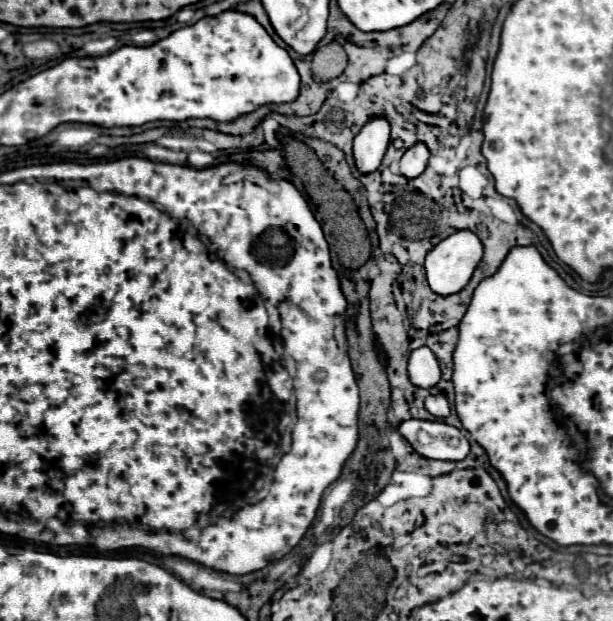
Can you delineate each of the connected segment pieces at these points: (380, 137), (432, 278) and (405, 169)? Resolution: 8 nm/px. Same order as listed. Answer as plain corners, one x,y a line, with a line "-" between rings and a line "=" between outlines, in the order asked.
384,117
370,119
354,137
354,159
360,173
372,173
380,167
390,141
390,123
=
456,231
454,235
440,241
426,255
426,277
428,277
430,289
438,295
452,295
452,293
458,293
460,289
464,289
466,283
470,281
474,269
478,267
482,253
484,253
484,247
482,247
478,235
474,235
472,231
=
424,143
412,145
400,159
400,173
408,179
418,177
426,169
428,157
430,157
430,151
428,147
424,147

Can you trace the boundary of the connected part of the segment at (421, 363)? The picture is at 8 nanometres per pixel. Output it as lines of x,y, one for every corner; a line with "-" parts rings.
418,347
410,353
408,375
416,387
430,389
440,381
440,367
436,355
428,347

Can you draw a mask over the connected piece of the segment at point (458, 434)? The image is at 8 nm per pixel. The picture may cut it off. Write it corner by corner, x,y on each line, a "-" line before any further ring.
410,419
400,423
398,431
408,439
416,453
428,459
462,461
470,451
468,439
462,435
462,431
442,421

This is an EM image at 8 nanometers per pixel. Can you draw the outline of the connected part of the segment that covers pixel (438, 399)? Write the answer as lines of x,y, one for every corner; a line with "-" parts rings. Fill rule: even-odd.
442,393
430,395
430,397
426,399
426,409
428,409
434,417
438,417
438,419
444,419
444,417
450,415
450,403
448,403
448,399
446,399

